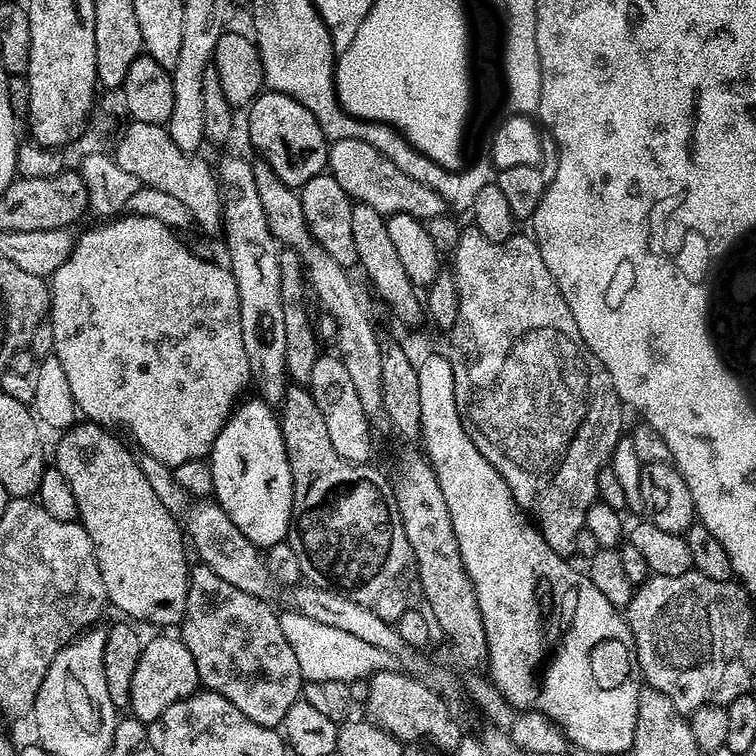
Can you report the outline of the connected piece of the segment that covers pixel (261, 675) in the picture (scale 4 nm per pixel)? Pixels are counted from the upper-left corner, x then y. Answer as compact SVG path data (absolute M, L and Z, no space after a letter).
M197 563L188 574L186 610L178 625L178 636L190 650L194 666L198 666L200 683L207 691L222 694L222 698L238 706L238 710L242 710L250 722L279 729L286 718L286 710L301 699L306 681L298 670L298 658L294 658L290 642L286 642L286 637L282 635L277 609L272 609L270 605L268 600L260 600L246 594L246 590L238 590L238 586L230 586L230 582L218 578L210 566Z

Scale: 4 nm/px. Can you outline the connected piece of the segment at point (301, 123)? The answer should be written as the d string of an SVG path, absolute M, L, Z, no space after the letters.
M280 98L277 101L273 112L264 112L253 118L252 128L256 133L252 136L252 144L260 151L259 159L278 174L282 183L298 190L310 182L310 178L321 175L327 169L329 141L310 110L296 100Z

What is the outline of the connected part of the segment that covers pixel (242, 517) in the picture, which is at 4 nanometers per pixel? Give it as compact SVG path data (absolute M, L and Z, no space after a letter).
M259 398L245 399L222 426L210 453L212 466L212 491L214 499L222 510L242 530L242 534L261 550L275 544L283 544L292 525L292 471L284 445L284 435L273 405Z

